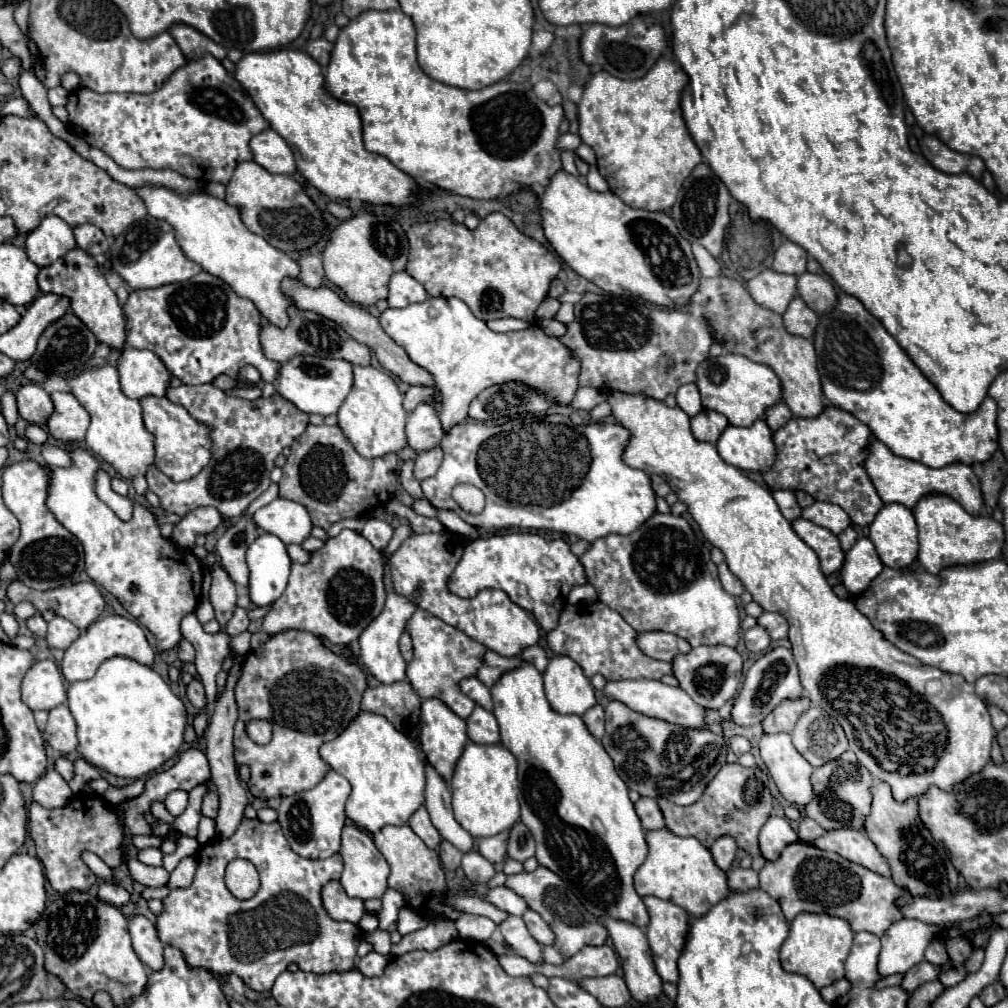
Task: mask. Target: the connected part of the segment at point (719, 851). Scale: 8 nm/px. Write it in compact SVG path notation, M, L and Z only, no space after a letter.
M719 837L711 847L709 847L711 855L713 855L713 861L719 869L727 871L733 861L735 861L735 851L737 851L737 845L731 837Z

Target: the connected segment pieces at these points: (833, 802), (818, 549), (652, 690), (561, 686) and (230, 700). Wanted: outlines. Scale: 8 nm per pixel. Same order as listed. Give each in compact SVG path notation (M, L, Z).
M849 749L841 757L815 767L811 775L813 783L813 801L805 807L805 813L815 819L823 829L841 829L851 827L863 831L863 819L871 809L871 773L857 761L855 753Z
M803 517L795 519L791 525L793 525L793 531L817 553L823 575L831 575L831 573L841 569L843 551L841 551L837 537L829 529L819 527Z
M619 679L619 681L607 681L607 685L603 687L603 695L607 695L613 701L621 701L623 705L627 705L629 709L643 713L647 717L655 717L655 719L663 719L669 723L677 723L683 727L693 727L693 729L707 729L705 719L703 719L703 707L699 707L683 689L679 687L671 687L665 685L661 681L653 681L653 679Z
M555 655L549 659L547 669L543 671L543 683L547 701L551 701L551 707L557 713L583 715L597 703L595 691L583 669L579 669L579 665L567 655Z
M235 657L235 667L229 671L229 679L227 679L227 687L225 691L219 695L219 701L215 703L215 711L213 717L205 729L205 753L211 765L211 781L215 783L217 791L219 791L219 817L217 817L217 835L219 837L229 837L235 833L235 829L239 827L241 819L243 819L243 811L247 807L247 791L239 781L237 775L237 763L233 759L233 725L237 721L237 703L235 703L235 683L239 679L241 673L241 657Z

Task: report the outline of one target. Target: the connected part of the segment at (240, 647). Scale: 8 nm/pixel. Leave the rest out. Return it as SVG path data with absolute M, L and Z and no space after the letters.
M187 613L181 619L181 633L195 647L195 667L199 679L205 685L209 703L215 703L217 697L215 675L221 671L221 663L231 655L245 657L249 653L251 633L245 631L235 637L229 637L227 633L209 635L203 631L203 625L197 621L195 613Z

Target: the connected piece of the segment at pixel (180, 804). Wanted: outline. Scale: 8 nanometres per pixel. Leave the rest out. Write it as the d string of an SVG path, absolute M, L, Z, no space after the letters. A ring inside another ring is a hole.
M173 791L167 795L164 805L166 809L174 817L180 815L187 807L188 792L187 791Z

